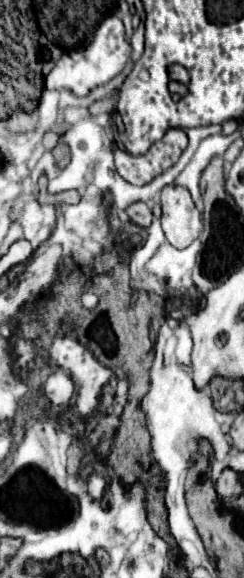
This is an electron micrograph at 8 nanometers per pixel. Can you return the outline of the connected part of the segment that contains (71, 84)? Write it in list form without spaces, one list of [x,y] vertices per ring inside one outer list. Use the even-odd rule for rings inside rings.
[[[108,16],[98,28],[94,38],[71,54],[63,54],[54,68],[45,77],[44,87],[50,90],[68,89],[74,96],[88,96],[94,88],[104,86],[114,76],[118,76],[132,56],[132,46],[124,36],[124,26],[116,16]]]

